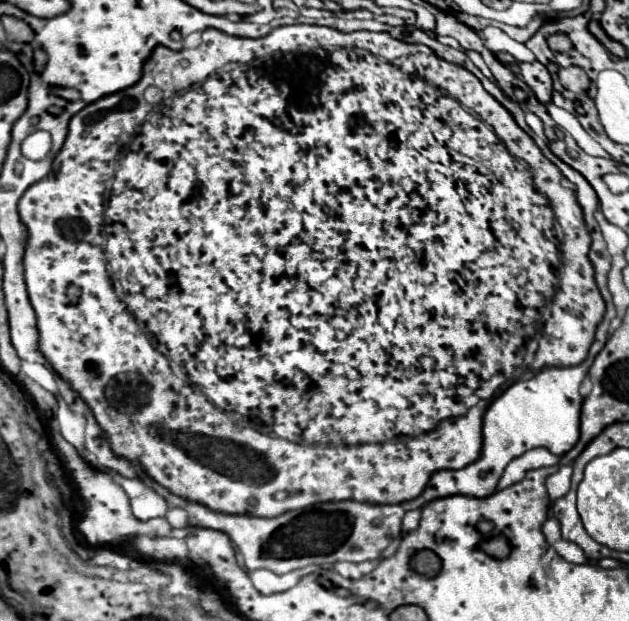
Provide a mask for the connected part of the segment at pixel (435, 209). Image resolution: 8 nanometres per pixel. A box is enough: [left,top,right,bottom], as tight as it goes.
[19,25,605,517]

